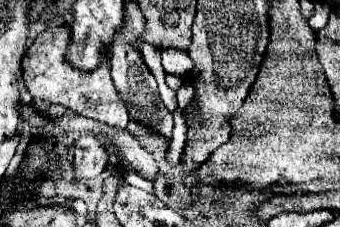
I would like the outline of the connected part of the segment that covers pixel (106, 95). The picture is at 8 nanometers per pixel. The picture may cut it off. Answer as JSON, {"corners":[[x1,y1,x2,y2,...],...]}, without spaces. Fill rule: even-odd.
{"corners":[[51,26,43,34,35,38,31,48,25,54,25,86,31,92,33,100,45,104,61,104,69,108,73,114,93,118,105,122,109,126,127,128,129,116,123,110,123,100,119,98,109,70,109,56,103,54,103,66,93,70,91,74,79,74,79,70,71,70,67,62,63,62,63,50,67,48,67,26]]}

